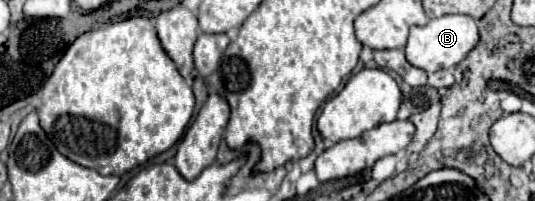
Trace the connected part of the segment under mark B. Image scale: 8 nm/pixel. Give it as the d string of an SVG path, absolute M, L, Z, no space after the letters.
M442 16L442 18L428 18L426 26L412 26L408 44L406 44L406 58L412 66L422 68L424 72L436 72L440 68L452 68L462 62L468 52L480 42L476 20L470 16Z

